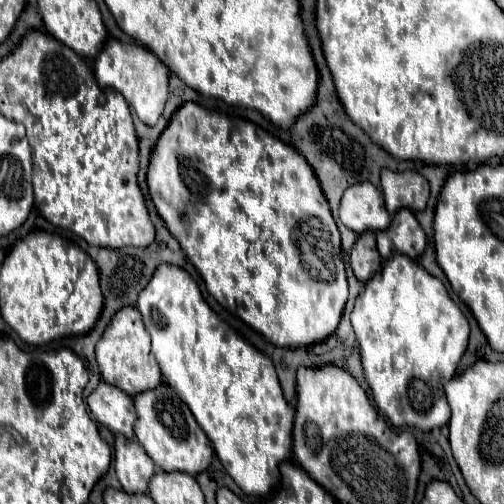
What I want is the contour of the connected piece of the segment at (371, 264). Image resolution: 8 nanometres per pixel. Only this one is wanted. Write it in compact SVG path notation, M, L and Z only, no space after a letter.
M361 233L349 253L351 269L359 281L367 281L381 269L381 255L375 247L375 233Z

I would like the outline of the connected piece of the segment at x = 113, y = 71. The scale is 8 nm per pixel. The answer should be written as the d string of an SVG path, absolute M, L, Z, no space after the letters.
M107 39L99 55L93 63L95 81L99 87L111 87L119 91L127 103L135 109L139 119L147 125L155 125L159 121L159 115L163 113L165 101L167 101L167 81L169 81L169 69L143 45L125 45L119 39Z

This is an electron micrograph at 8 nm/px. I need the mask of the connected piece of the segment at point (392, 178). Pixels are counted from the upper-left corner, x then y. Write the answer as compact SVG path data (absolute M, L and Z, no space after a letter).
M383 169L381 171L381 189L383 189L383 197L385 197L385 205L387 211L393 215L397 209L411 209L411 211L423 211L427 197L429 197L429 183L421 173L415 171L391 171L391 169Z

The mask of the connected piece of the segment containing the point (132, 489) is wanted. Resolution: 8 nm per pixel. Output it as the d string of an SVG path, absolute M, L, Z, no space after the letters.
M115 435L115 471L127 493L145 493L147 481L155 473L155 463L137 441Z

